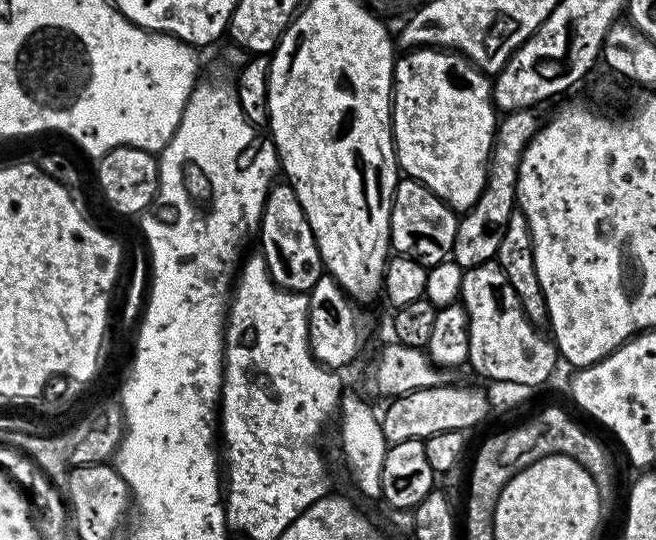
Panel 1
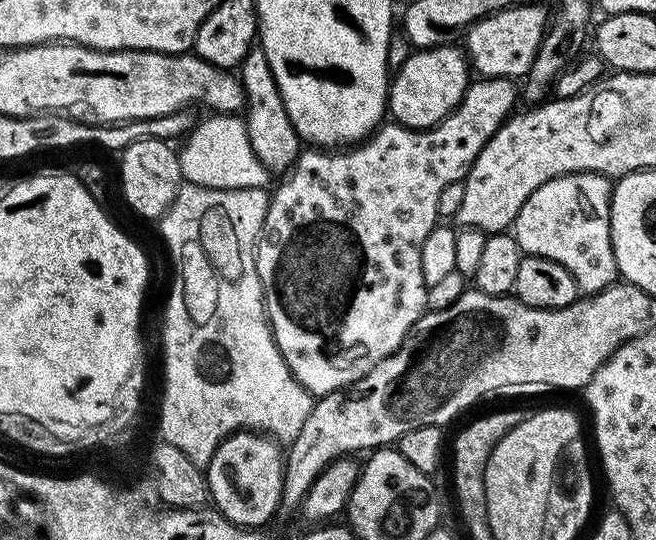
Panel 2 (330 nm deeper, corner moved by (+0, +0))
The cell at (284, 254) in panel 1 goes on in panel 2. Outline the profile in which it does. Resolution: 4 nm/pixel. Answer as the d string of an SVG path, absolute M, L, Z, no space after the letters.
M254 46L249 50L239 66L238 75L240 85L244 87L248 116L245 115L243 121L250 138L250 146L269 173L287 173L302 151L302 141L290 122L290 114L286 114L286 106L282 102L278 82L274 82L274 74L270 70L270 62L266 62L263 48Z

